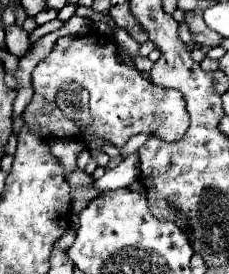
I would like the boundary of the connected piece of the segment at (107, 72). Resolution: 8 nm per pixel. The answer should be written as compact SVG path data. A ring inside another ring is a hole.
M74 34L58 38L52 52L34 68L32 86L34 98L24 110L24 122L30 124L32 132L42 138L98 136L104 142L122 148L130 136L140 132L156 134L166 142L176 142L188 128L188 112L182 94L178 94L178 90L154 86L142 76L138 68L128 66L120 60L114 42L96 34ZM70 84L78 84L88 94L92 124L84 130L78 128L70 118L66 118L56 104L56 92ZM130 90L134 90L134 100L130 96Z

